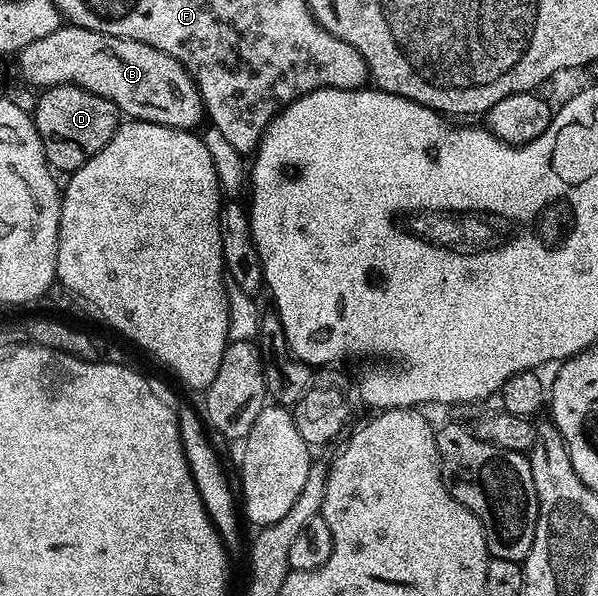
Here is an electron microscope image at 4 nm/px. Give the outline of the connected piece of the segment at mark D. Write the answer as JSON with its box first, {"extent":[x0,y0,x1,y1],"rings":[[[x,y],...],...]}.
{"extent":[34,84,122,173],"rings":[[[57,84],[39,93],[40,101],[34,111],[38,138],[44,147],[44,156],[57,173],[76,172],[94,154],[98,154],[114,138],[122,123],[122,113],[106,98],[86,92],[74,84]]]}

